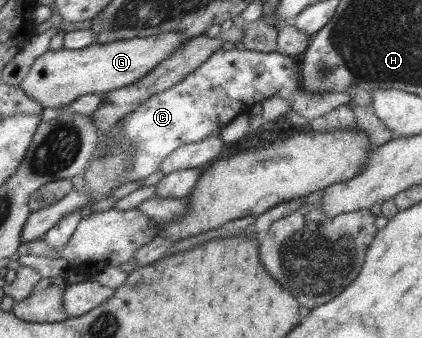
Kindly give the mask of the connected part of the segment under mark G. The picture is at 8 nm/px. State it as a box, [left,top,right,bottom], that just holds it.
[18,29,187,109]

